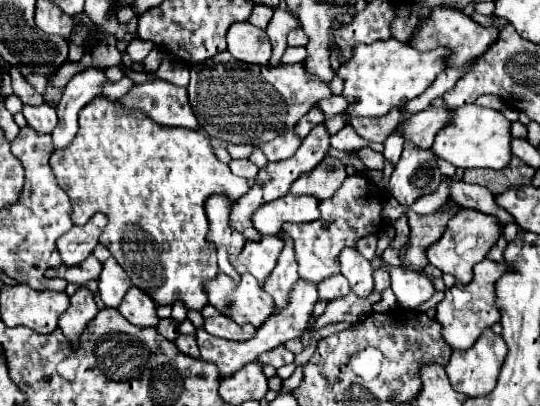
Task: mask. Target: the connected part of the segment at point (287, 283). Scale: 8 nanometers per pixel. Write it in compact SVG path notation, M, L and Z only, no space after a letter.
M284 236L284 250L278 258L278 264L264 282L264 290L268 294L272 294L272 298L276 302L276 310L284 310L284 306L288 306L288 294L298 278L300 276L298 276L298 264L294 258L292 240L288 236Z

